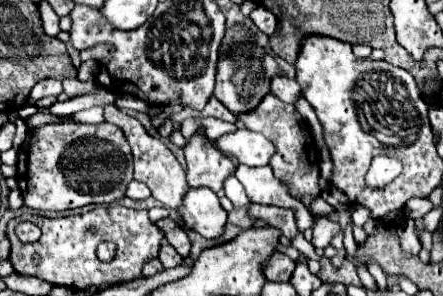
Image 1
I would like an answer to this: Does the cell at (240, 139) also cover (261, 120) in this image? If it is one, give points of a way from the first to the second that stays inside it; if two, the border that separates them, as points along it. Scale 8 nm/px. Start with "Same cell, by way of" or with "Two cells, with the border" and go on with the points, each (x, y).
Two cells, with the border (245, 128), (262, 134), (267, 140), (270, 140), (270, 143), (274, 144), (274, 154), (270, 157), (269, 165)

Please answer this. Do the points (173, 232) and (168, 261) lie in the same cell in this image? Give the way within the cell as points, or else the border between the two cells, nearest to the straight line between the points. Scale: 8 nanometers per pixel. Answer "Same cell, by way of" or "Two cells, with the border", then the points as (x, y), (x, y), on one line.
Two cells, with the border (164, 237), (168, 240), (168, 243), (171, 246), (173, 246), (173, 248), (184, 259)

